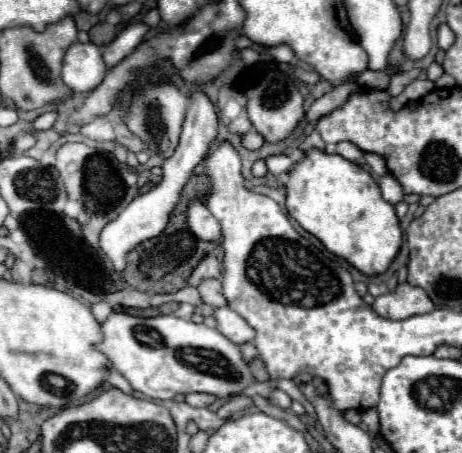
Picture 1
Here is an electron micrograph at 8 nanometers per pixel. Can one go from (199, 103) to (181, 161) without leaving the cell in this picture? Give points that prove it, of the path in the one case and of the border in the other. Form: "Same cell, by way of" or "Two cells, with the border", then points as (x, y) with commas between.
Same cell, by way of (196, 148)

